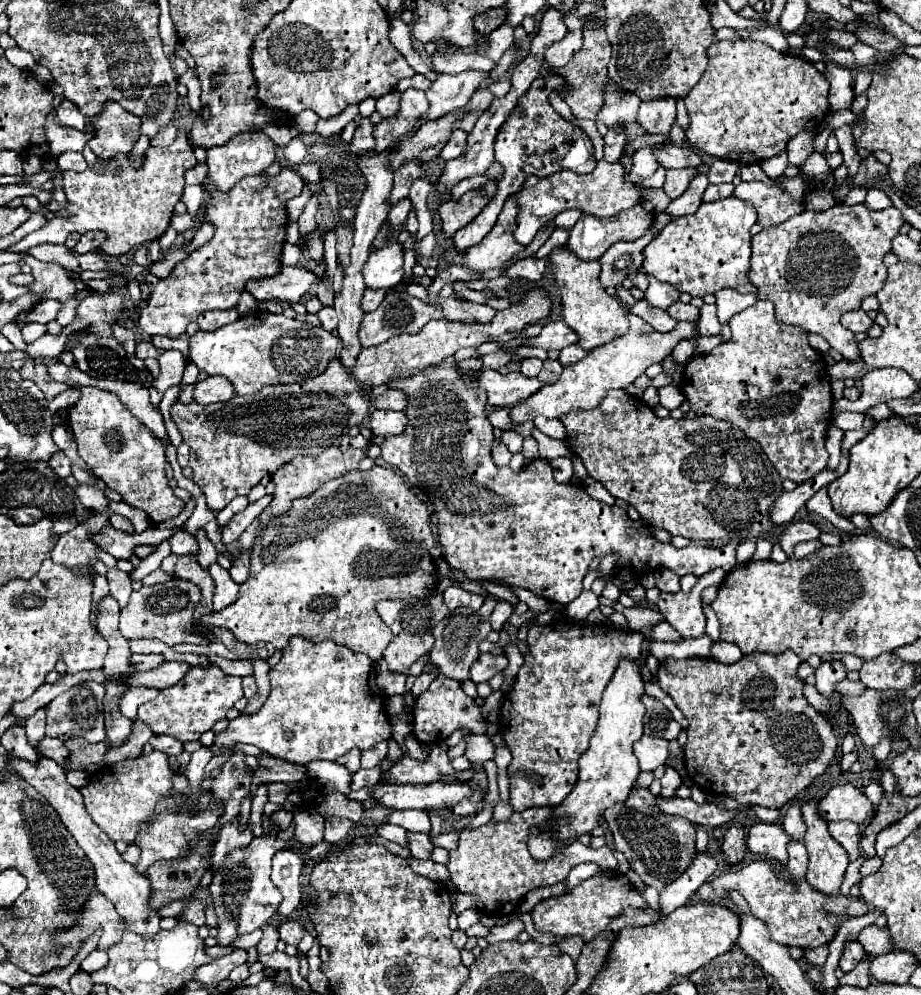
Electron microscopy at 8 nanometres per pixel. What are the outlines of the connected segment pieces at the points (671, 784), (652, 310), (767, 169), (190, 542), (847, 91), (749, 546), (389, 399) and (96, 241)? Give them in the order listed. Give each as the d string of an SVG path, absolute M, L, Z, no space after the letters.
M666 765L666 771L664 771L660 783L662 783L662 793L668 795L668 797L672 797L674 791L676 791L676 787L680 785L680 775L678 775L678 771L676 771L674 767L668 767L668 765Z
M638 301L632 309L630 309L634 315L642 317L646 323L650 323L656 331L662 331L662 333L668 333L668 331L674 331L676 329L676 319L672 319L664 309L656 309L656 307L650 307L646 305L644 301Z
M780 153L780 155L772 157L772 159L764 159L764 161L760 163L762 171L764 171L770 179L778 179L778 177L784 173L786 165L788 165L788 157L786 157L786 153Z
M186 529L176 531L170 539L170 549L176 555L186 555L186 553L198 553L198 543L194 539L194 535L190 535Z
M828 63L824 75L830 81L830 95L828 95L830 109L846 109L846 107L850 107L852 99L854 99L854 95L852 95L852 85L854 85L852 71L846 69L846 67Z
M746 540L741 543L736 551L736 558L738 563L744 563L751 560L756 549L755 540Z
M390 389L384 395L374 399L376 409L392 409L392 411L406 411L406 393L400 393L398 389Z
M90 231L90 233L84 233L78 241L78 245L74 247L76 253L88 253L88 251L98 251L100 245L104 243L104 231Z

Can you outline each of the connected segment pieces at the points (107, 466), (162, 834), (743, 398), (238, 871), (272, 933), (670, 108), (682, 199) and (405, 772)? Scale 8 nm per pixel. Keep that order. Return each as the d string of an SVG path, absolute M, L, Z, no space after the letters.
M80 387L80 401L68 409L68 425L76 437L78 453L88 469L132 507L144 509L154 525L182 513L184 501L174 495L164 473L166 453L162 443L120 403L114 393Z
M200 747L196 753L192 753L192 759L184 771L184 775L188 777L190 781L190 787L184 795L178 795L176 791L172 795L176 795L178 799L162 799L162 803L158 805L158 813L156 813L156 821L148 827L144 825L140 835L134 839L134 843L142 849L142 857L140 857L140 863L136 867L136 871L140 873L146 873L146 869L156 861L156 859L178 859L182 857L186 851L188 851L188 843L196 839L196 835L200 831L206 831L210 827L216 825L218 817L222 815L222 807L220 805L210 805L210 799L212 799L212 793L210 791L204 791L200 787L202 779L204 779L204 767L206 763L212 759L212 749L210 747Z
M758 301L756 305L736 313L730 319L732 337L706 355L694 355L682 375L682 393L696 415L712 415L724 419L734 427L740 427L750 439L758 441L784 479L804 483L820 473L828 465L828 451L824 447L826 431L832 421L832 393L826 363L820 351L812 349L806 341L808 333L794 325L784 325L774 317L774 305L770 301Z
M268 815L264 819L264 837L254 837L252 843L244 849L234 849L228 859L222 863L222 867L214 873L214 879L208 887L212 895L212 903L216 905L218 915L218 943L230 945L240 935L246 935L258 927L264 927L276 913L278 905L282 903L282 893L272 885L270 881L270 869L272 869L272 857L280 849L290 849L292 841L280 841L276 839L276 833L272 829L272 823Z
M266 925L266 927L264 927L264 935L262 935L260 943L256 945L256 947L258 947L258 953L260 953L260 955L264 955L264 953L274 953L278 941L280 941L278 929L276 929L274 925Z
M672 97L644 101L636 117L636 121L648 133L668 133L674 119L676 119L676 101Z
M698 175L696 179L692 179L692 183L688 185L688 189L684 191L684 195L680 195L678 199L674 199L670 205L668 205L668 213L670 213L670 217L674 219L674 217L682 217L682 215L690 215L690 213L694 213L698 207L700 207L700 203L702 203L702 193L704 193L704 189L708 187L708 177L706 175Z
M430 745L428 757L424 761L416 761L416 759L410 759L408 755L404 755L396 765L392 765L386 771L388 779L380 781L378 785L430 783L430 781L438 781L442 775L454 775L462 781L468 781L474 777L474 769L466 769L466 771L452 769L450 761L448 761L448 749L438 747L438 745Z

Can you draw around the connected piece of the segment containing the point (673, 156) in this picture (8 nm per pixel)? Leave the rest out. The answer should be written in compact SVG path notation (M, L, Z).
M664 147L658 151L658 161L666 169L682 169L682 167L700 167L704 165L702 157L692 147Z

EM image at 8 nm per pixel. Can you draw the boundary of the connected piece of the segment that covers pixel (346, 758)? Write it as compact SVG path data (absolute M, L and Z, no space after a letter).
M352 749L352 751L348 751L346 755L338 757L336 763L344 765L344 767L346 767L348 771L352 771L352 773L360 771L360 749Z

